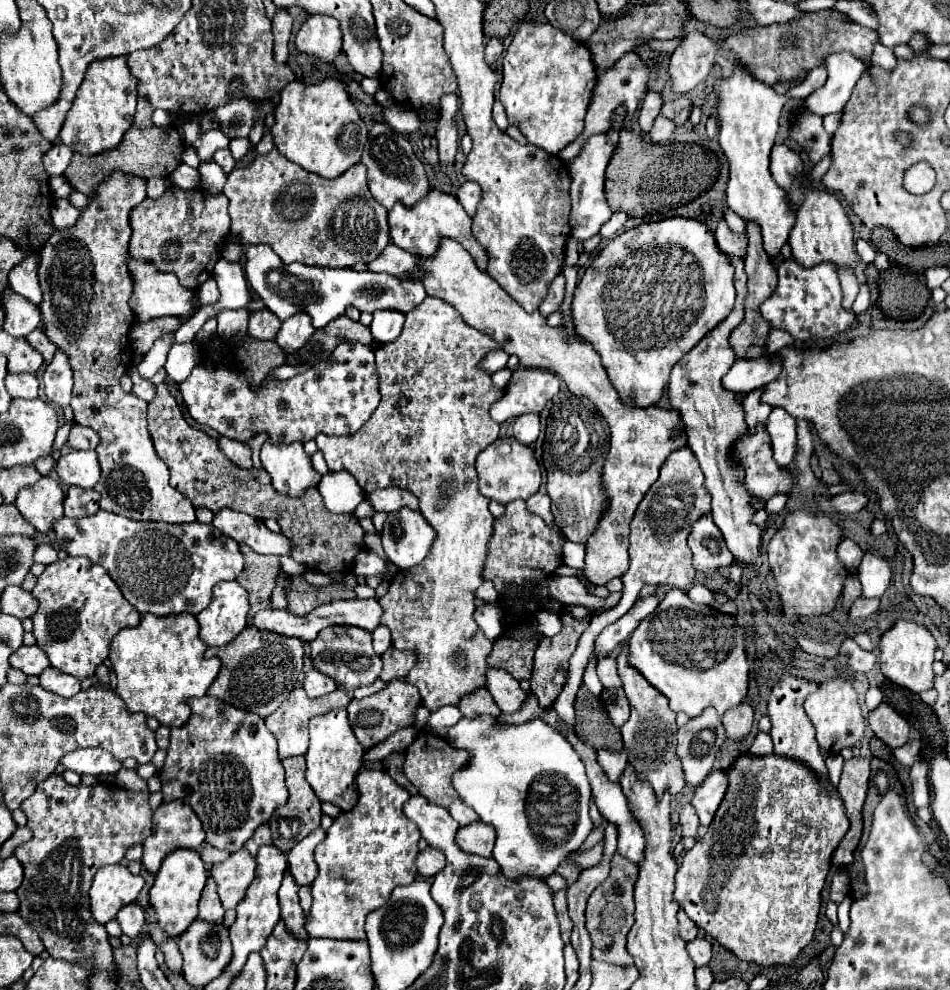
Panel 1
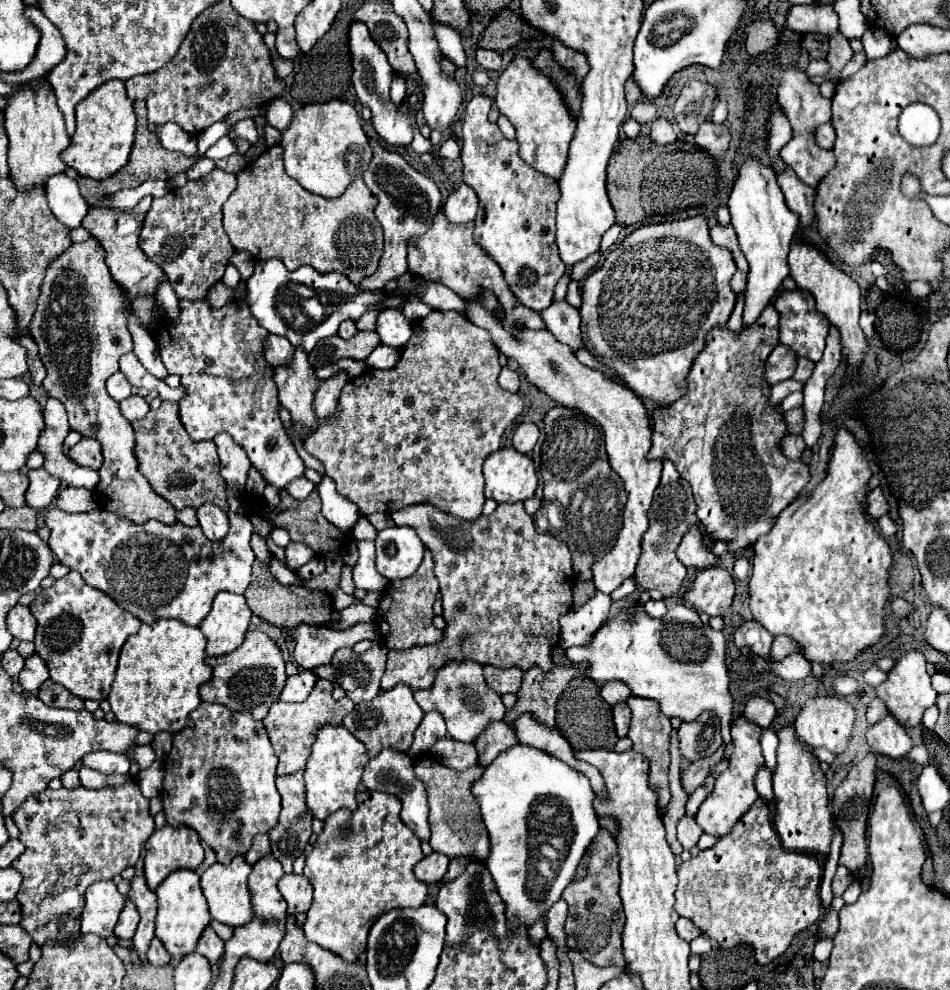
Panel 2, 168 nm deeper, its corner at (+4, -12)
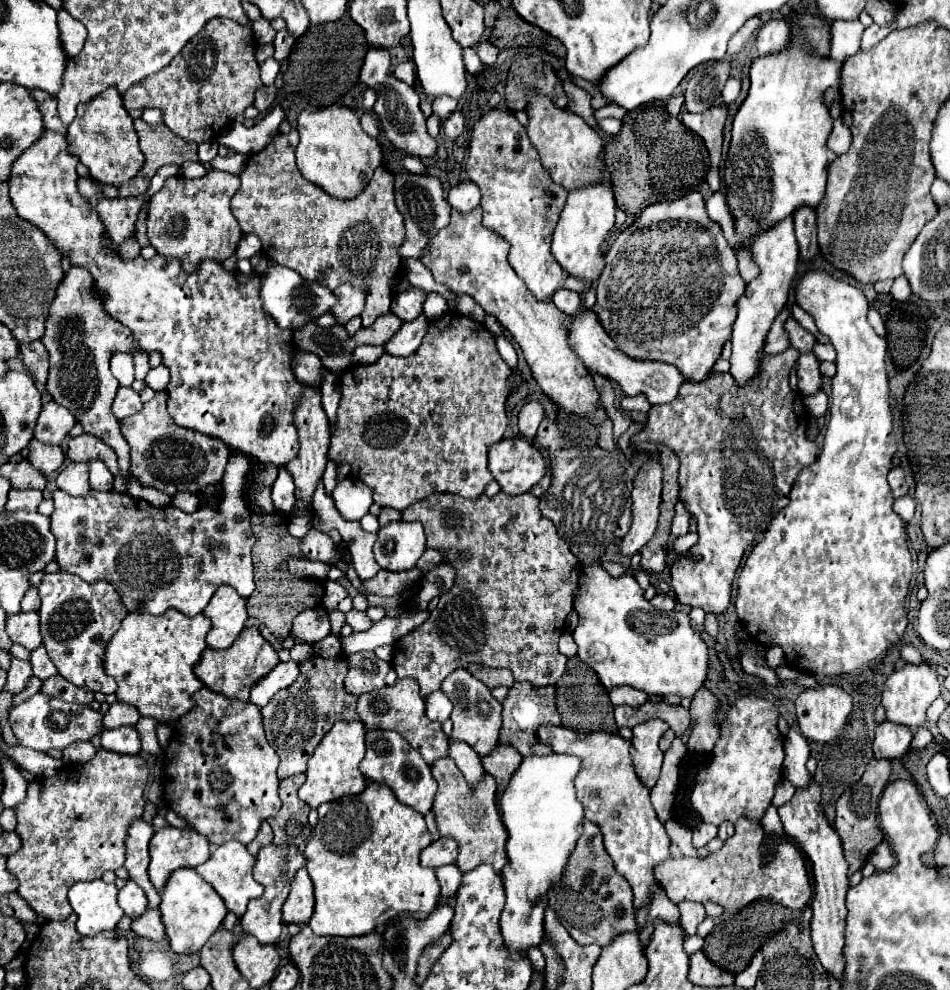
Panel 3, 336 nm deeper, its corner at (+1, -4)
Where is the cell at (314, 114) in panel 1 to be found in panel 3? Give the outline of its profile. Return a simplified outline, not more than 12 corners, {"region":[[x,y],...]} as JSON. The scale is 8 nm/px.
{"region":[[333,104],[297,118],[303,178],[355,196],[383,162],[359,116]]}

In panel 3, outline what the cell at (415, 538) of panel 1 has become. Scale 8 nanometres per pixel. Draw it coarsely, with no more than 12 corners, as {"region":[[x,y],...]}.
{"region":[[389,522],[373,554],[383,570],[409,570],[425,552],[423,524]]}

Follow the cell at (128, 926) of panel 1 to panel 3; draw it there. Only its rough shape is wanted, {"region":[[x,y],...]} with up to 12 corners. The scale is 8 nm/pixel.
{"region":[[133,880],[119,890],[119,906],[131,920],[147,910],[147,898]]}

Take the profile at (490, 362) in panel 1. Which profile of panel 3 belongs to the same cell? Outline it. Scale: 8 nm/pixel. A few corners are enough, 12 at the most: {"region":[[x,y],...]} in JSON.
{"region":[[485,314],[483,324],[489,332],[505,336],[505,328],[495,316]]}

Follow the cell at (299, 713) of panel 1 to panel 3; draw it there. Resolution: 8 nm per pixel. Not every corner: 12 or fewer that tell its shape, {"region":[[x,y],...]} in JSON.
{"region":[[345,658],[301,664],[263,708],[281,780],[337,720],[359,720]]}

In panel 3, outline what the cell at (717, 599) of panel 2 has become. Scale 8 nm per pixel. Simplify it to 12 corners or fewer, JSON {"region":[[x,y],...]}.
{"region":[[797,358],[711,370],[649,410],[699,542],[677,600],[731,604],[747,546],[817,458]]}

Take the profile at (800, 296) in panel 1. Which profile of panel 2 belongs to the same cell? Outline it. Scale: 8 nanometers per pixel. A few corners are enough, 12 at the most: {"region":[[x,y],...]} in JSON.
{"region":[[782,290],[780,342],[818,362],[828,322],[806,290]]}

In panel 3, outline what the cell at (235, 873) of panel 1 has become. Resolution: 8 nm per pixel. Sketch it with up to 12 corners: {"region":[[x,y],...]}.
{"region":[[235,840],[195,870],[243,916],[263,896],[251,876],[255,858]]}

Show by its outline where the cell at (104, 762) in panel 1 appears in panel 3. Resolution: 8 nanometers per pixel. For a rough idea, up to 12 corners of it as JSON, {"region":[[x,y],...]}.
{"region":[[135,728],[105,730],[101,748],[135,756],[141,750]]}

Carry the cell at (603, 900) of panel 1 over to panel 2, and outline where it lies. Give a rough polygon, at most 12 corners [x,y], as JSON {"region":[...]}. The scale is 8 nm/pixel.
{"region":[[604,828],[588,874],[572,882],[568,948],[620,966],[624,910],[618,846]]}

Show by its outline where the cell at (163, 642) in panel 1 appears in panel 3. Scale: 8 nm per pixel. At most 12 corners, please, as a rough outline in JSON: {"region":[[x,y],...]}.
{"region":[[129,614],[105,672],[117,700],[159,724],[203,688],[211,622]]}

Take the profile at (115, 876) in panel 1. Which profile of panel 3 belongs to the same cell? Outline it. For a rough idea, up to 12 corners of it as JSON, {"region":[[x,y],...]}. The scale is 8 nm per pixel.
{"region":[[103,880],[69,888],[77,930],[95,936],[123,918],[117,886]]}

